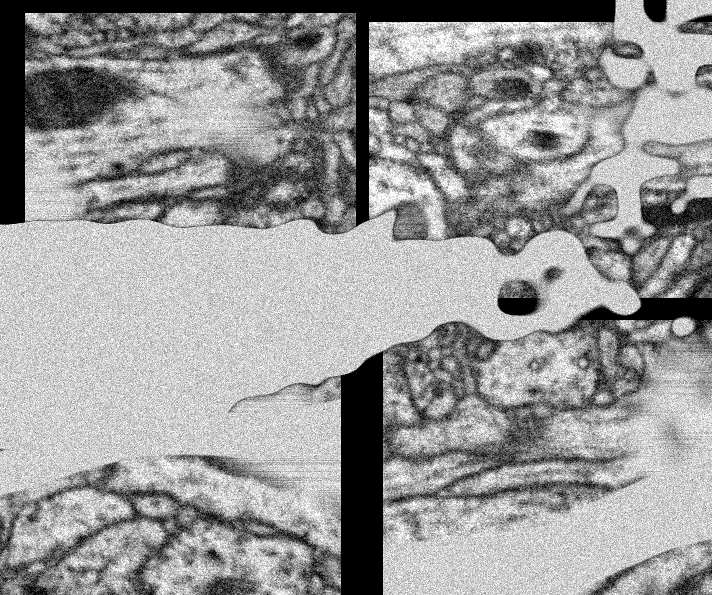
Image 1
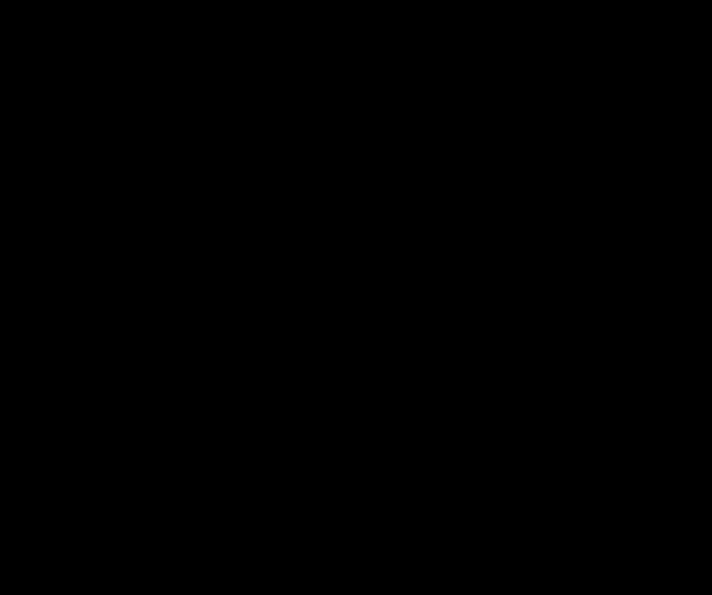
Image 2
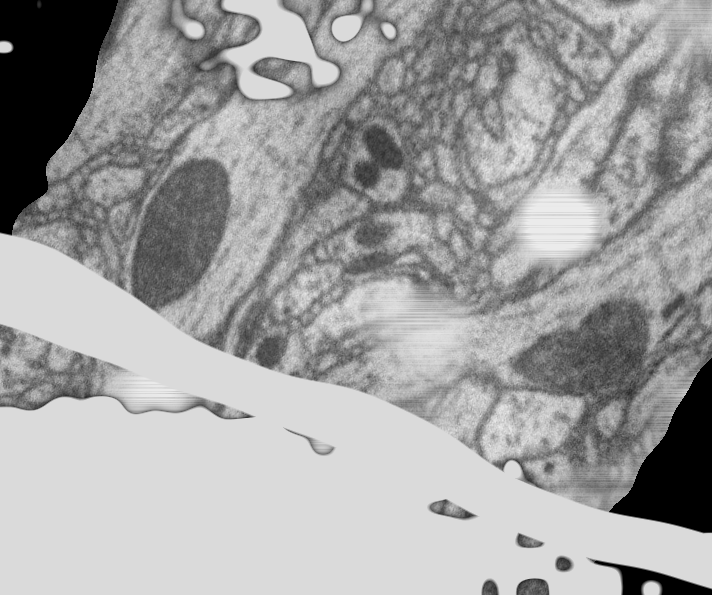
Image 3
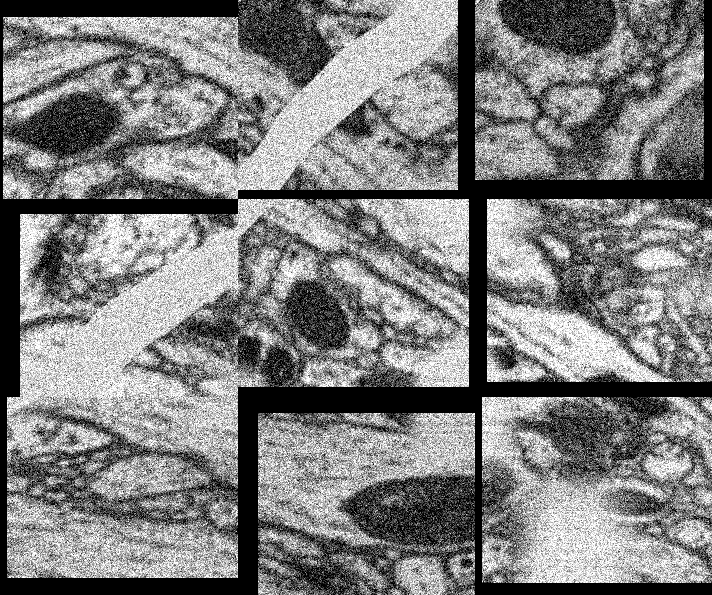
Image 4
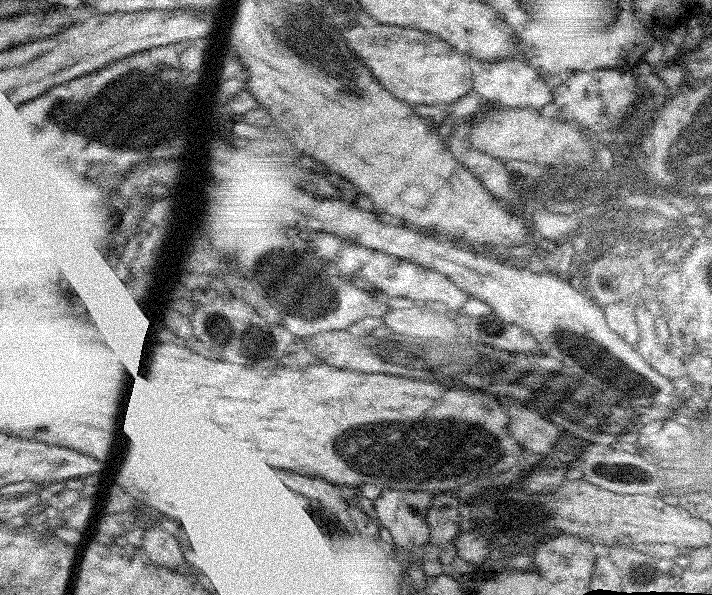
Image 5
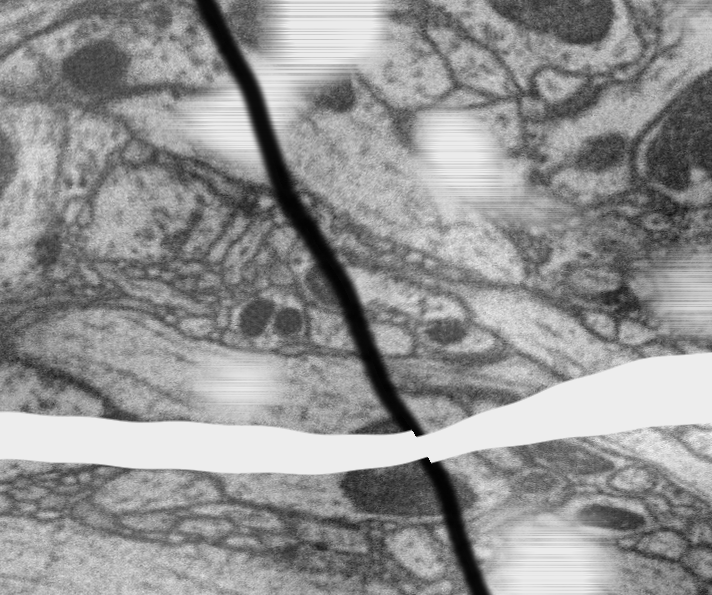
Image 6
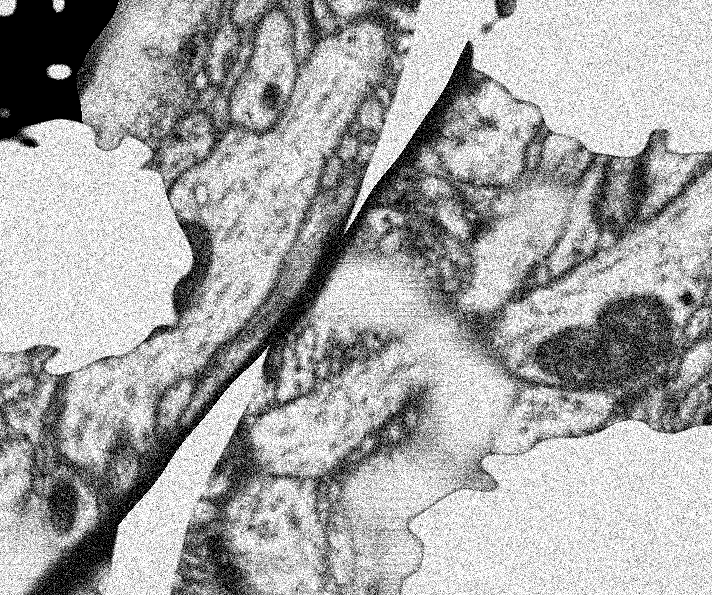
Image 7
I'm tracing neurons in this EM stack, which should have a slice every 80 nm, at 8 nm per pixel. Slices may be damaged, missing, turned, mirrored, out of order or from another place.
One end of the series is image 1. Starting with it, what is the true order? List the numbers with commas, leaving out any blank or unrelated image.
1, 7, 3, 6, 4, 5

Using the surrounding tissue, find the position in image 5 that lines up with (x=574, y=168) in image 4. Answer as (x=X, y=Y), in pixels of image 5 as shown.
(x=588, y=149)

